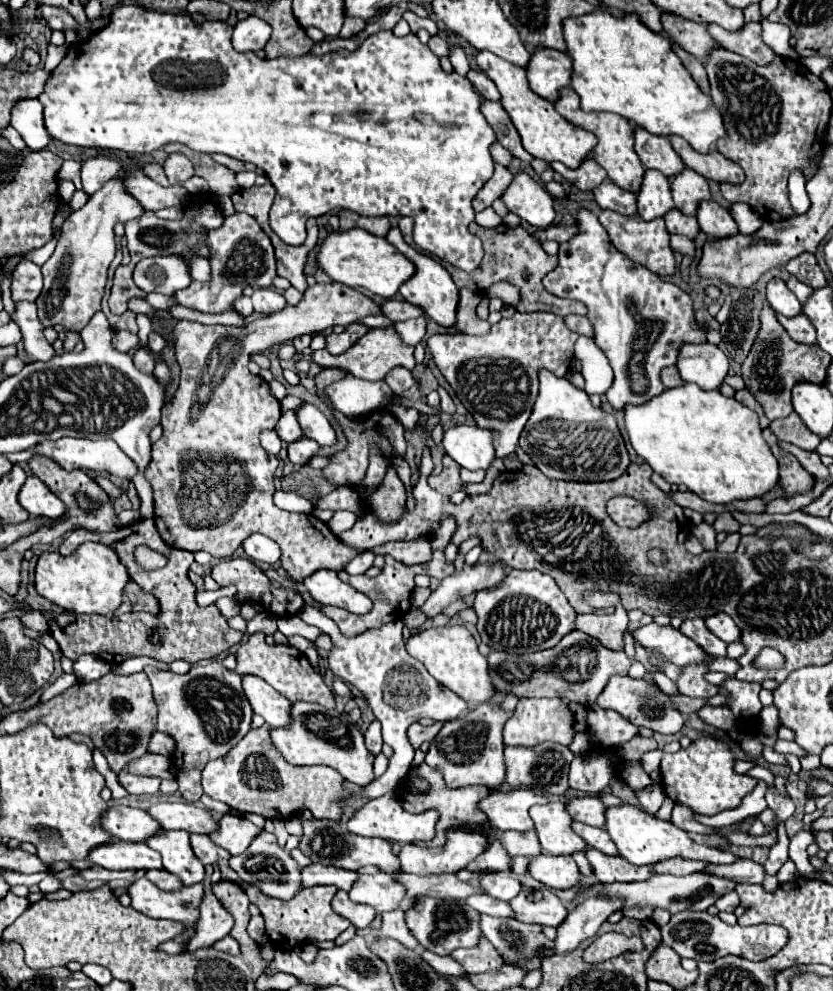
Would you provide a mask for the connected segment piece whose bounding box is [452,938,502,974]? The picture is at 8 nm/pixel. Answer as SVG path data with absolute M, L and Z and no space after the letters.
M482 938L482 944L478 944L478 948L454 950L452 958L456 958L468 974L490 972L502 966L502 958L498 958L498 952L494 952L494 946L486 938Z

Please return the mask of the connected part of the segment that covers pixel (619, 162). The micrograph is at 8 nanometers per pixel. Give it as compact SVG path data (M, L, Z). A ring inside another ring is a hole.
M570 88L562 90L560 100L554 106L560 112L560 116L566 118L570 124L580 126L580 128L598 136L598 148L594 148L594 160L608 172L608 178L616 186L620 186L628 192L638 192L642 186L642 178L644 178L646 168L642 166L642 162L638 160L638 156L634 152L634 128L630 124L626 124L626 120L622 120L622 116L614 116L610 112L584 112L584 110L580 110L578 94Z

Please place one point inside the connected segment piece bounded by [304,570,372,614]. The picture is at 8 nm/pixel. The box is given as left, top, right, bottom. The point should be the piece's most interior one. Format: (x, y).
(325, 587)

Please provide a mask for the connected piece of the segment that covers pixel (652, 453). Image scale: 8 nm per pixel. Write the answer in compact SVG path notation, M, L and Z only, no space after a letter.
M682 384L666 390L662 396L656 396L650 400L650 404L626 408L624 418L632 448L638 452L638 456L642 456L644 462L648 462L664 480L670 484L684 484L702 500L730 504L734 500L760 498L778 484L776 458L762 438L758 414L738 400L722 396L718 390L702 390L696 384Z

